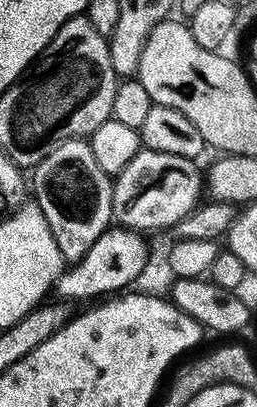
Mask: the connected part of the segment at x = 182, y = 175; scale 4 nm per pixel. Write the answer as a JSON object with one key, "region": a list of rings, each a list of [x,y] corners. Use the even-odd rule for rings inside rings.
{"region":[[[141,148],[132,157],[128,165],[113,180],[113,218],[119,226],[139,233],[146,231],[171,230],[183,221],[184,217],[192,214],[204,195],[204,173],[195,160],[175,157],[168,153],[157,153],[156,150]]]}

